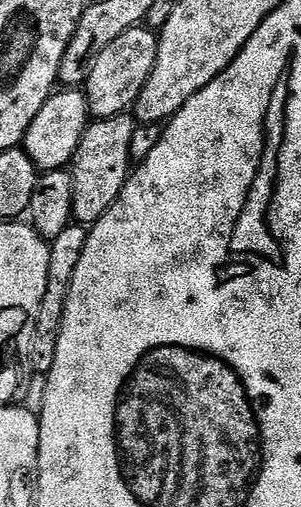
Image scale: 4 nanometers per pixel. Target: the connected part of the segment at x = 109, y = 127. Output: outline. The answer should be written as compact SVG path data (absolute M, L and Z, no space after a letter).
M127 114L88 123L69 165L74 223L84 226L96 224L121 194L133 164L129 154L129 138L133 138L136 126L136 121Z

